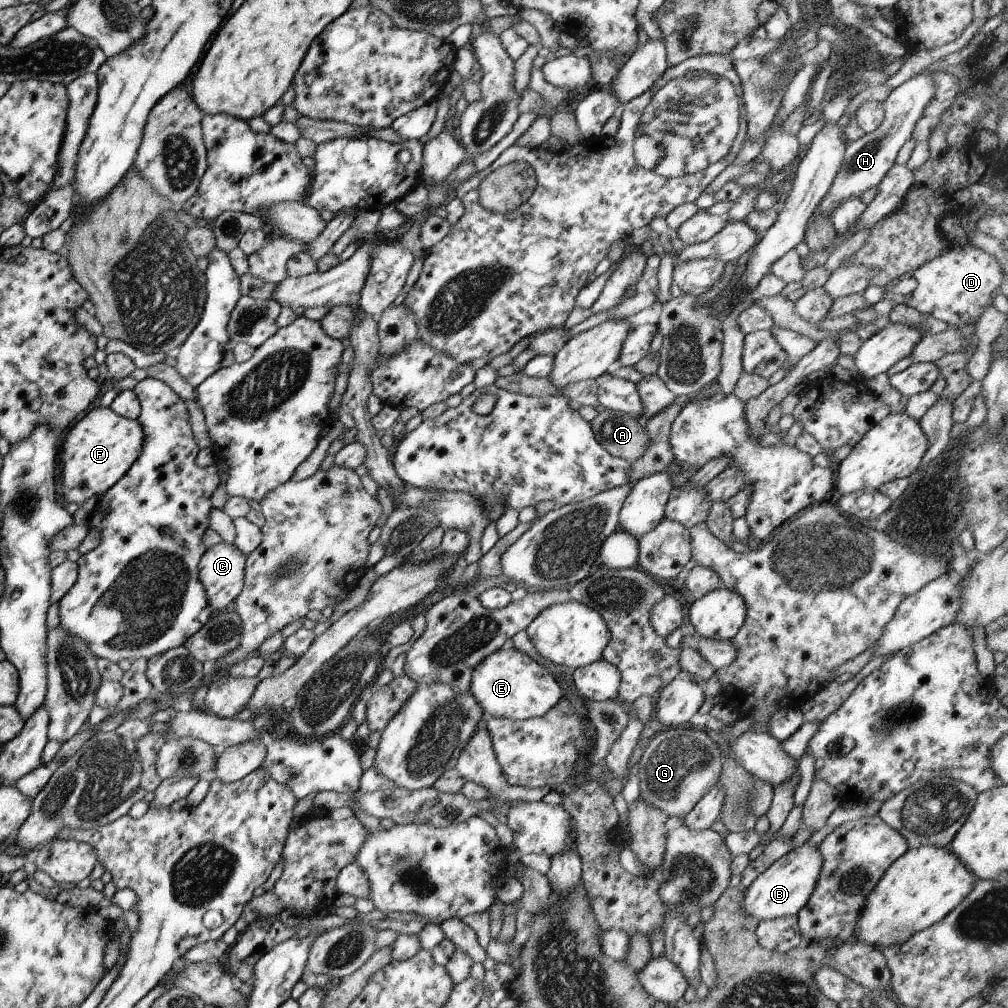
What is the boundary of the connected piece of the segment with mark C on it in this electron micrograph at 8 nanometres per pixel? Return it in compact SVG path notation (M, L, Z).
M223 541L207 547L207 550L201 554L197 564L198 578L213 612L227 608L227 604L239 596L243 584L245 559L246 557L233 544L226 544Z

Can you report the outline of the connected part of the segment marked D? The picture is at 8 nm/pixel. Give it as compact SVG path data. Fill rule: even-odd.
M965 245L945 248L939 256L915 268L903 281L887 289L883 286L882 299L886 297L897 304L915 309L919 314L931 316L956 328L977 322L985 308L991 304L1004 273L994 257L982 249Z

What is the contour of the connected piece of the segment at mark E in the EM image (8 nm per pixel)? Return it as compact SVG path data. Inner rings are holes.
M511 644L485 656L471 672L469 682L469 694L481 707L485 717L521 720L543 716L563 695L554 676L547 671L545 665L537 664Z

